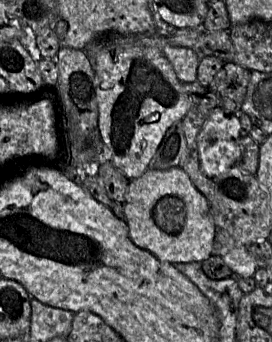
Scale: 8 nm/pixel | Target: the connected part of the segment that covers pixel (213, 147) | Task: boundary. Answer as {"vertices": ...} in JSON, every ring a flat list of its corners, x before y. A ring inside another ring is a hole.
{"vertices":[[215,107,197,135,199,162,208,178,215,178,236,164,240,154,241,124,236,114]]}

